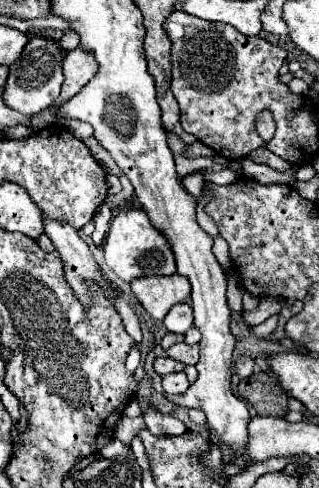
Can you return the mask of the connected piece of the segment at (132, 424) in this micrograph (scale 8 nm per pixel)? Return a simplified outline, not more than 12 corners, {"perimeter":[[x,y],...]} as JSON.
{"perimeter":[[142,415],[136,419],[122,417],[114,437],[130,441],[146,429]]}

